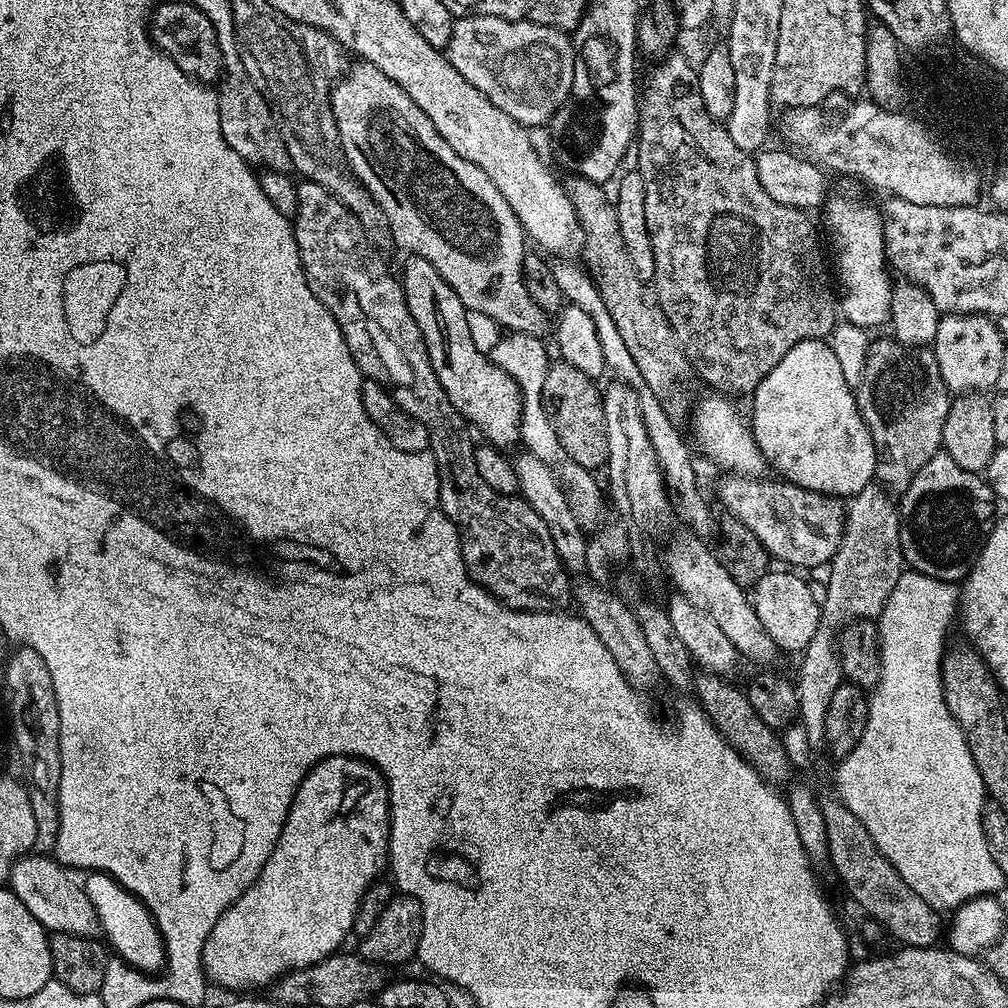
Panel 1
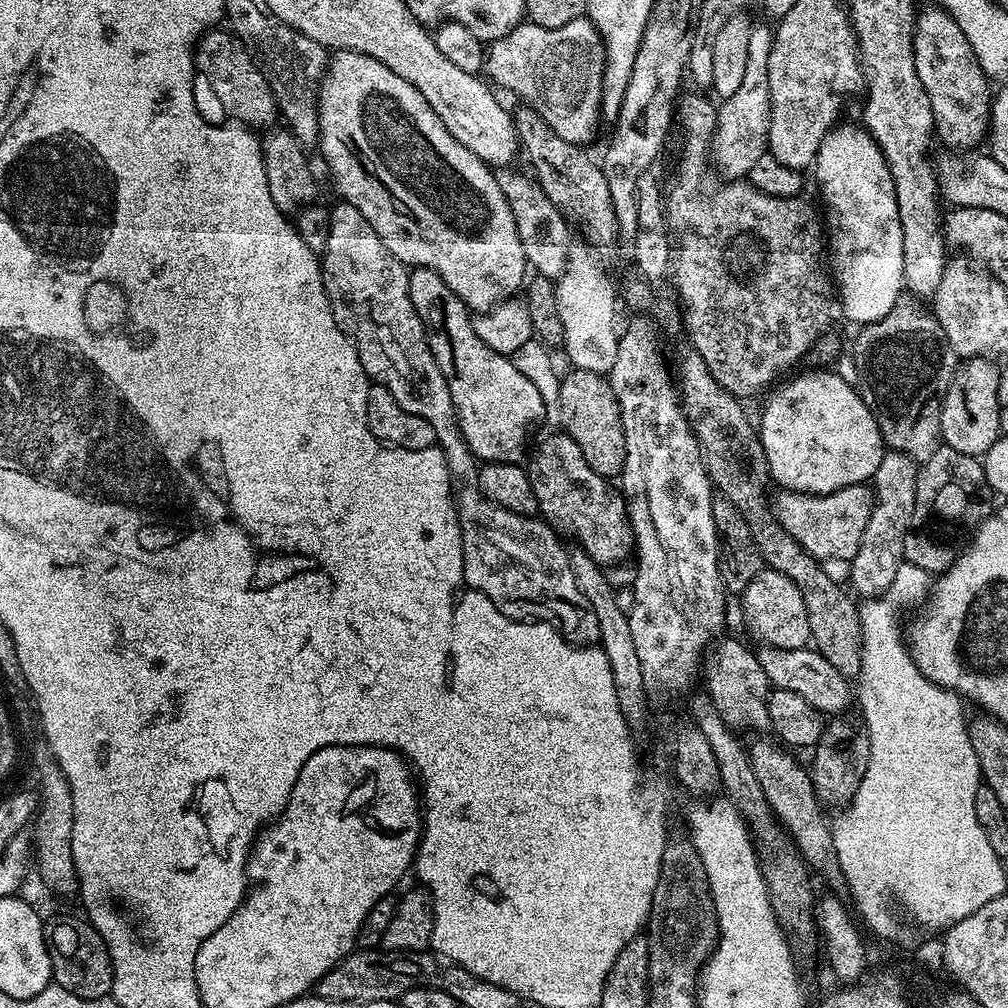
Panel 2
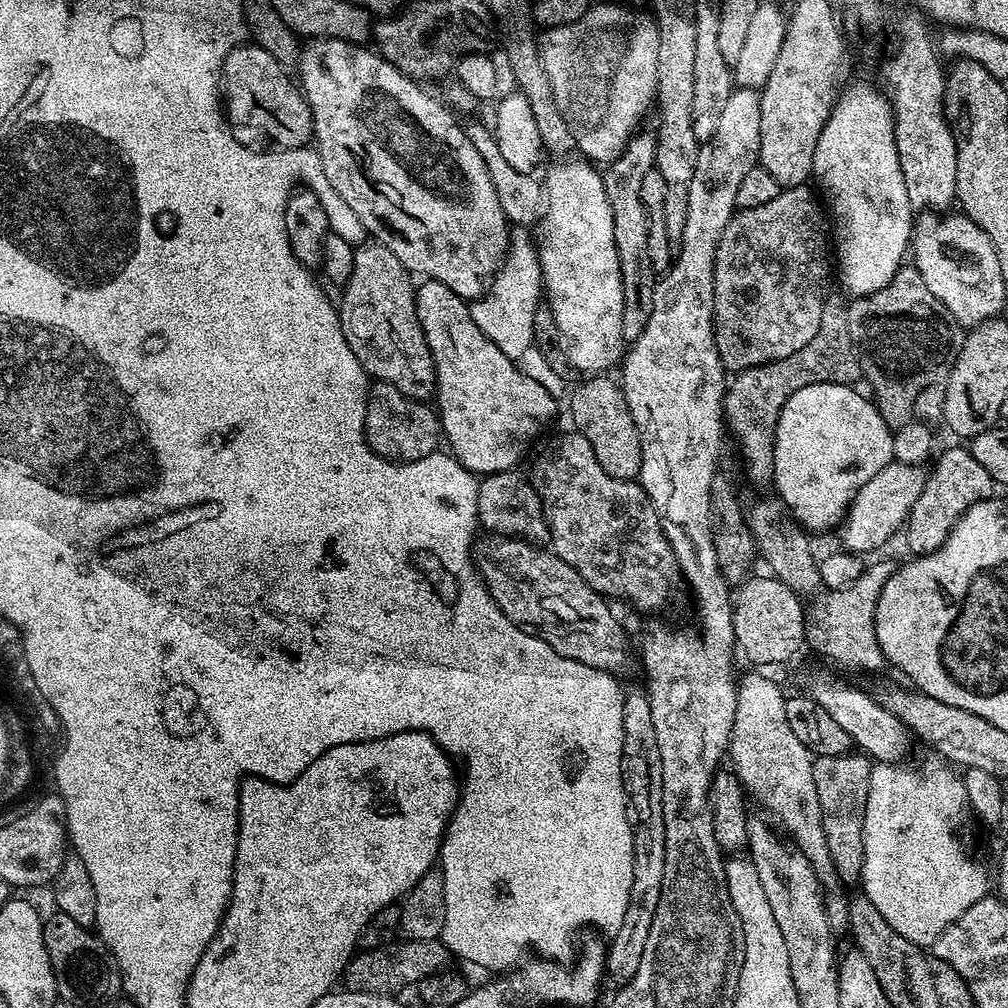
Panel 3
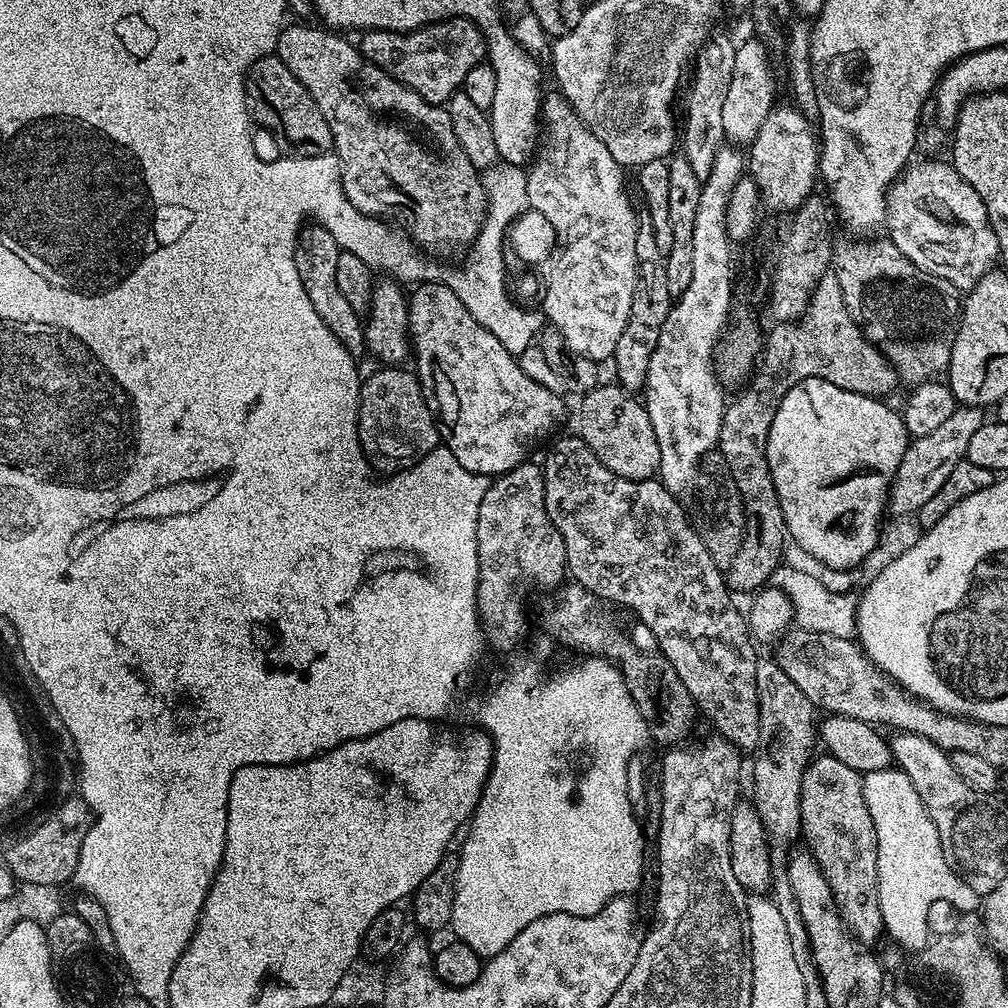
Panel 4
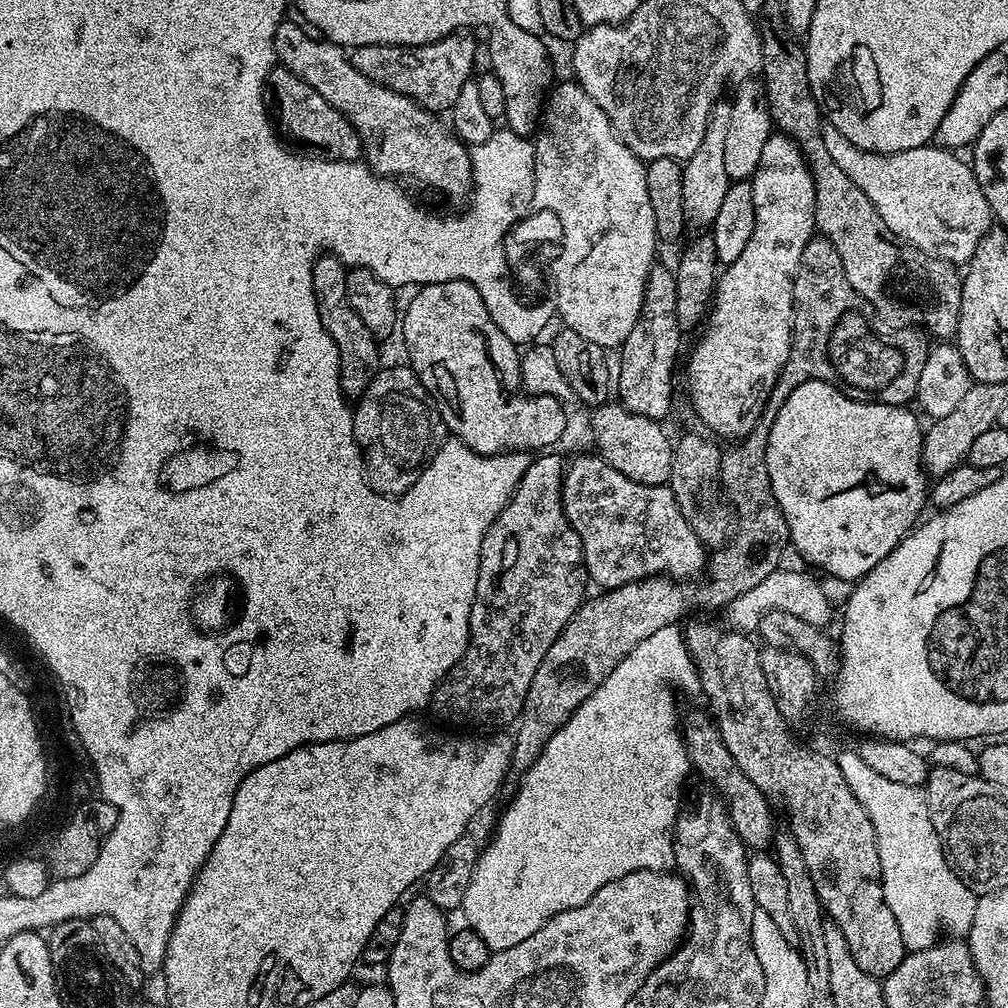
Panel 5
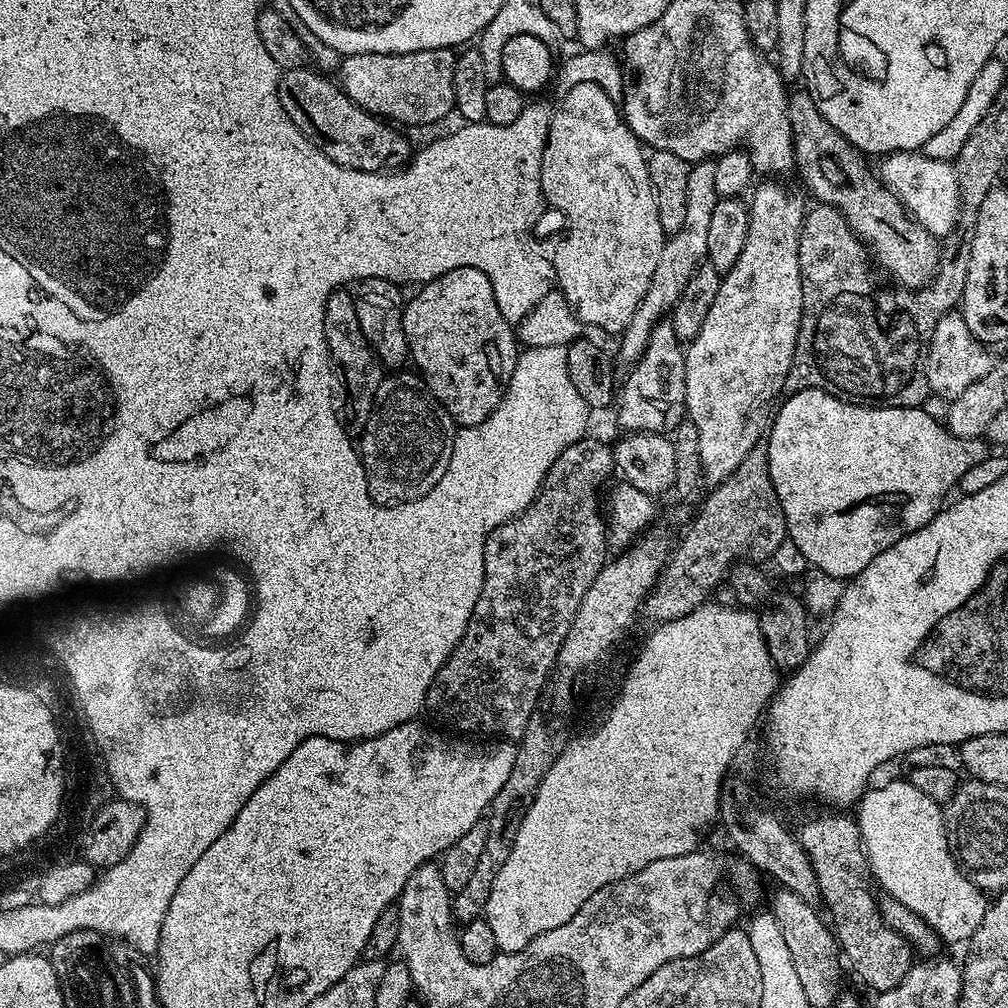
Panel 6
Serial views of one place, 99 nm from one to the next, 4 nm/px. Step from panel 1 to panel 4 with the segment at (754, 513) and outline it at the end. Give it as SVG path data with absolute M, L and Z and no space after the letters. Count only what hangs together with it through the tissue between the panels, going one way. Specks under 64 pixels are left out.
M957 407L956 412L950 414L950 418L946 418L946 422L942 422L942 426L936 427L930 434L915 437L909 443L906 454L896 471L896 476L892 479L892 486L888 493L887 507L893 517L919 513L920 508L926 506L926 502L930 502L930 498L934 498L934 494L938 494L938 490L944 485L946 478L950 478L954 466L958 466L966 459L970 438L974 438L974 430L978 430L980 425L985 423L986 416L984 415L985 413L978 408Z

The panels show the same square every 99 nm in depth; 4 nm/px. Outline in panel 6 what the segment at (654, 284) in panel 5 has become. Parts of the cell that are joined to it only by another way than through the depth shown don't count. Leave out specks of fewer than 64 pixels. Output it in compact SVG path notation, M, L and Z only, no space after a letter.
M661 322L652 331L652 337L639 359L629 369L630 374L623 379L616 411L618 420L627 433L658 432L661 434L675 431L685 419L687 408L685 349L674 334L671 323Z

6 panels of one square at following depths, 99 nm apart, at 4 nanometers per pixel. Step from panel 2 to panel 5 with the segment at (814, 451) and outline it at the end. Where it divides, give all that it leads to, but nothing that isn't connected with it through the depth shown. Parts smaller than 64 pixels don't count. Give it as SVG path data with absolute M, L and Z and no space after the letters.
M814 380L802 382L796 390L782 402L782 406L777 410L774 422L770 426L768 435L768 445L766 446L766 466L770 474L770 482L774 490L774 498L778 498L778 506L786 518L788 527L788 539L793 549L800 551L802 559L806 560L813 569L821 568L824 576L833 576L834 578L846 578L850 581L861 580L898 542L903 536L908 535L916 527L921 519L920 511L923 510L924 504L930 500L930 480L924 471L922 463L924 459L924 432L922 424L916 421L917 413L915 411L907 412L909 409L904 406L895 404L878 404L868 400L852 400L847 391L835 388L835 383Z

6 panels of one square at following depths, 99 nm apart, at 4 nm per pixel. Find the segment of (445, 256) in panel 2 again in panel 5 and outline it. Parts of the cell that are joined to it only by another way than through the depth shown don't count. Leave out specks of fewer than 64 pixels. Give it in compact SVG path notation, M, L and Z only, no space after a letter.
M285 18L285 20L283 20L282 23L280 23L280 25L278 25L274 30L274 50L276 51L276 59L279 67L290 70L295 74L295 76L302 78L302 82L306 82L306 86L314 86L314 90L318 90L318 94L322 94L322 98L326 98L326 102L330 102L330 106L334 106L334 110L338 110L350 123L352 123L354 130L358 135L360 135L360 139L362 141L362 156L366 161L367 167L371 168L372 171L381 178L413 176L414 179L425 184L426 187L433 188L434 191L441 192L442 195L449 196L452 200L460 200L463 196L465 199L472 190L472 158L464 141L460 140L459 137L453 133L453 129L449 127L445 121L444 125L443 122L440 121L443 119L441 119L437 113L428 112L418 102L414 102L410 98L406 98L405 96L390 90L386 86L382 86L378 82L374 82L370 78L366 78L364 74L359 72L359 70L352 65L349 53L345 51L341 45L333 44L332 41L327 38L315 38L316 40L311 40L311 38L308 37L309 29L307 27L304 28L299 28L299 26L292 21L292 18Z

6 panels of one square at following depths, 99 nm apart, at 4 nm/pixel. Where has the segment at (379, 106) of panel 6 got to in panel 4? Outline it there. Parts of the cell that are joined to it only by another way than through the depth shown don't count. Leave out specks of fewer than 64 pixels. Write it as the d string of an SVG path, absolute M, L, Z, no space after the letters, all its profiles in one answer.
M460 18L427 24L415 32L387 32L373 28L361 36L364 37L358 40L358 47L370 63L426 98L426 102L441 106L447 105L463 85L464 73L481 63L486 56L483 39L477 35L471 23Z

